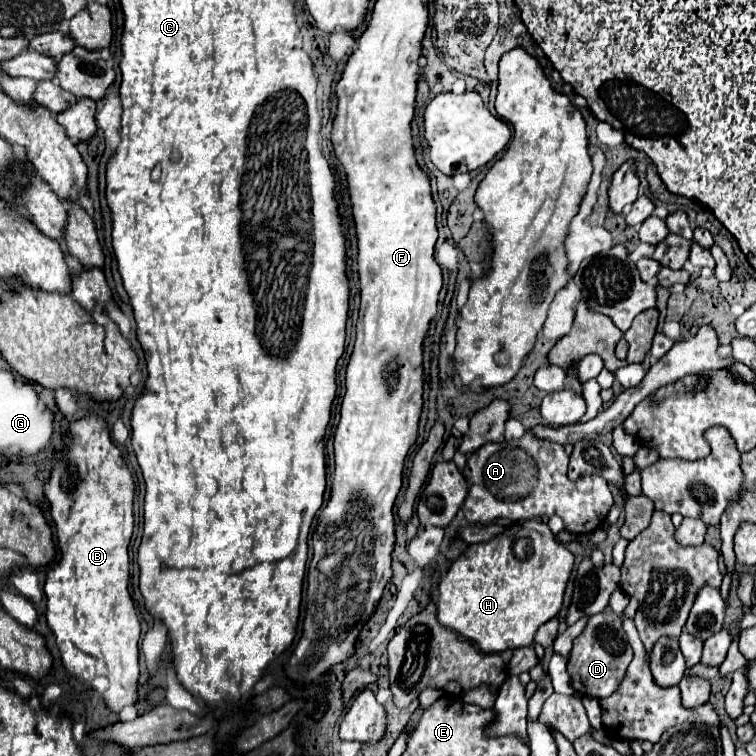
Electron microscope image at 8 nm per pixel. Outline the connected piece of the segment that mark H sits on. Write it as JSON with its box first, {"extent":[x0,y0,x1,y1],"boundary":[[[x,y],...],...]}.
{"extent":[437,520,575,654],"boundary":[[[527,520],[523,524],[515,524],[505,530],[501,536],[471,544],[465,554],[461,554],[445,574],[439,584],[439,600],[437,600],[437,620],[463,634],[467,640],[479,646],[479,650],[487,654],[503,652],[503,650],[517,650],[517,648],[531,648],[535,632],[541,624],[551,620],[563,606],[565,586],[573,572],[575,556],[555,540],[553,532],[547,524],[537,520]]]}

